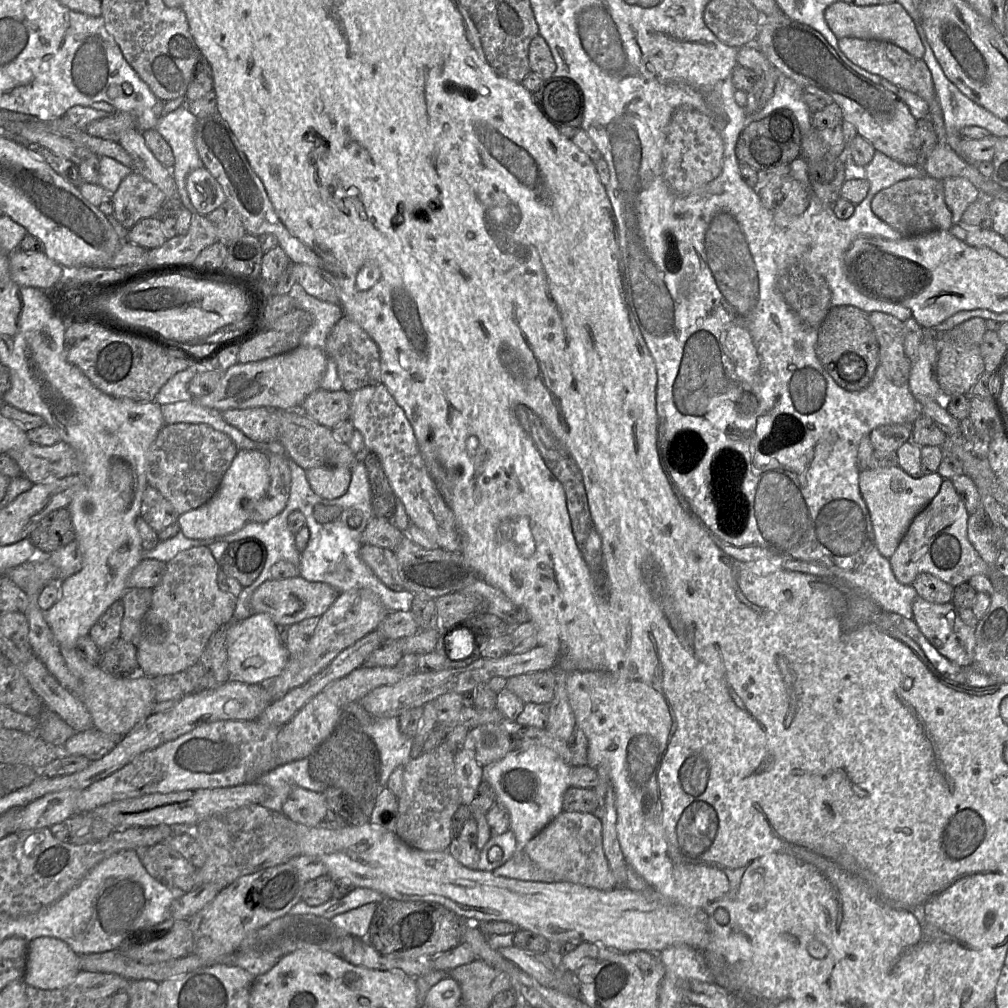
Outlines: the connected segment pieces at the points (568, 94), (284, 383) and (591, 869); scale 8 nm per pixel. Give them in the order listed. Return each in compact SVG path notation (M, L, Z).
M552 76L543 80L533 98L544 116L556 127L581 128L582 90L570 79Z
M299 346L285 354L229 367L222 373L220 382L210 394L193 400L203 407L220 412L255 407L300 410L305 398L320 388L326 366L326 353L318 348Z
M562 811L527 842L524 851L538 867L551 872L555 879L559 879L558 882L572 882L602 891L617 887L603 849L602 821L594 813Z

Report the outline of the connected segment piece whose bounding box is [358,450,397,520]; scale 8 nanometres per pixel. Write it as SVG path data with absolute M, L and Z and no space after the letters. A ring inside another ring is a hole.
M370 451L358 455L366 467L373 517L390 520L396 510L397 497L385 475L381 459Z

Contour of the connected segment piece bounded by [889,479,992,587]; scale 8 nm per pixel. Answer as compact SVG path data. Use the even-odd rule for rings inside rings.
M944 479L937 495L929 505L913 519L897 549L889 558L890 566L896 579L901 584L912 585L912 582L920 573L930 573L955 587L963 582L967 582L972 576L977 574L991 576L991 567L981 558L968 539L968 517L969 514L965 505L956 492L952 481Z

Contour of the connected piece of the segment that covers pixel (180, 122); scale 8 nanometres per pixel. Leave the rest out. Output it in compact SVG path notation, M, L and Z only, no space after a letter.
M185 101L179 108L161 115L155 127L173 151L174 164L170 170L181 204L191 213L197 212L189 199L186 178L193 170L203 167L195 145L196 124L197 117L188 110Z

